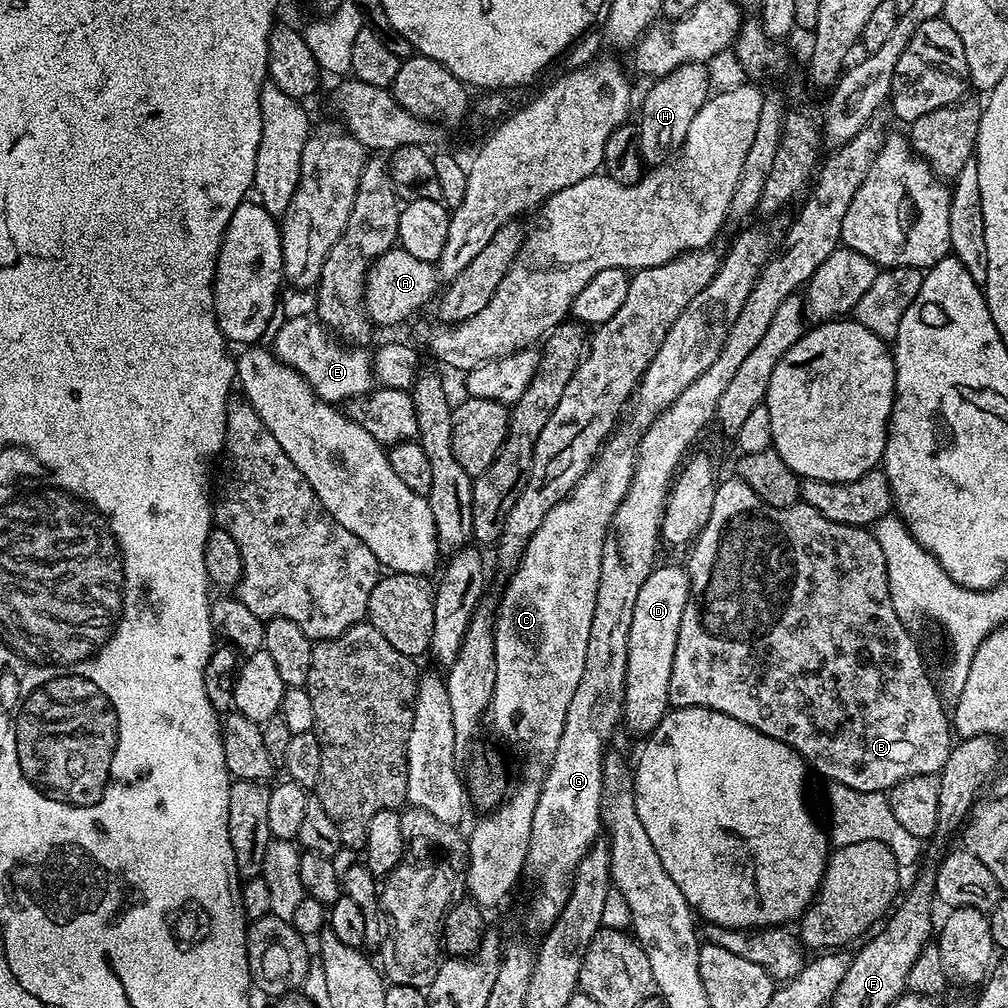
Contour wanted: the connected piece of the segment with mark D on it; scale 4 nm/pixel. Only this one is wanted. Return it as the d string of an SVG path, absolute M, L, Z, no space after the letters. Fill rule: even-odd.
M664 564L653 568L642 582L642 590L638 590L638 598L634 601L634 618L630 618L630 638L626 650L626 686L624 687L625 725L629 724L636 732L647 734L653 732L662 722L662 718L670 711L668 703L668 687L670 686L670 670L674 670L674 646L678 646L678 626L682 626L682 610L686 610L686 602L690 594L690 578L687 567L676 564Z

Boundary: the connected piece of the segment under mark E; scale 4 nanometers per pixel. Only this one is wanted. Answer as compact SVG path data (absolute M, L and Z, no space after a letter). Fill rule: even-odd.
M315 315L289 316L276 332L276 341L270 344L277 358L290 366L327 404L339 405L356 396L367 396L374 388L371 351L364 346L345 346L333 336Z

